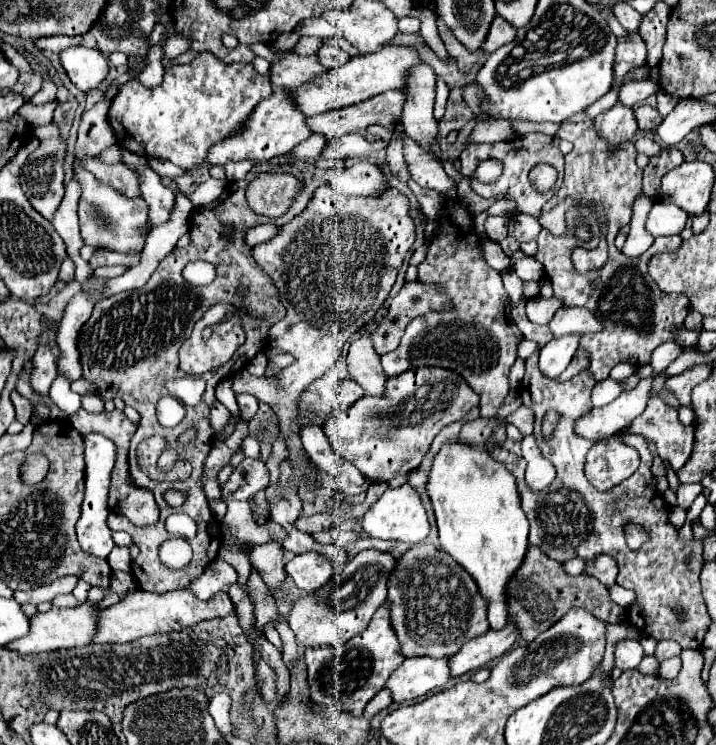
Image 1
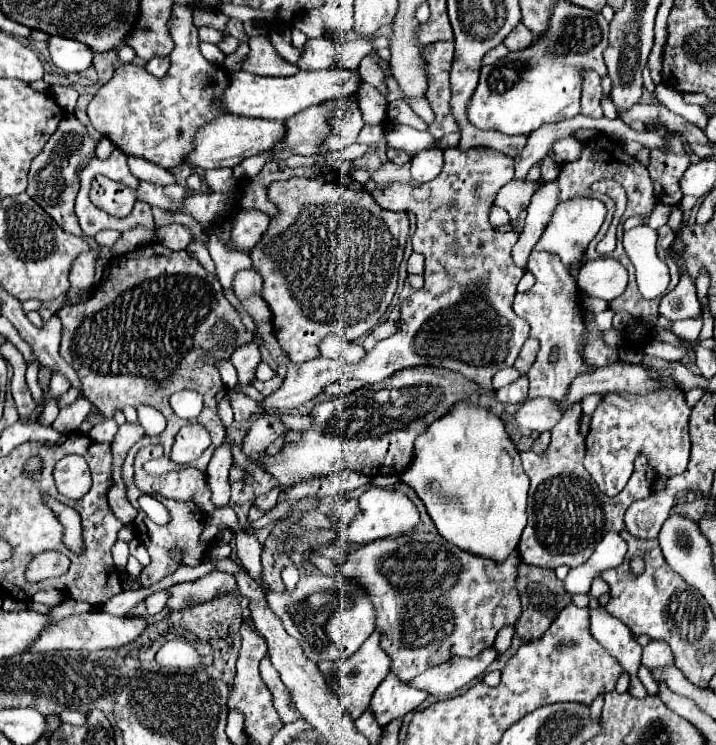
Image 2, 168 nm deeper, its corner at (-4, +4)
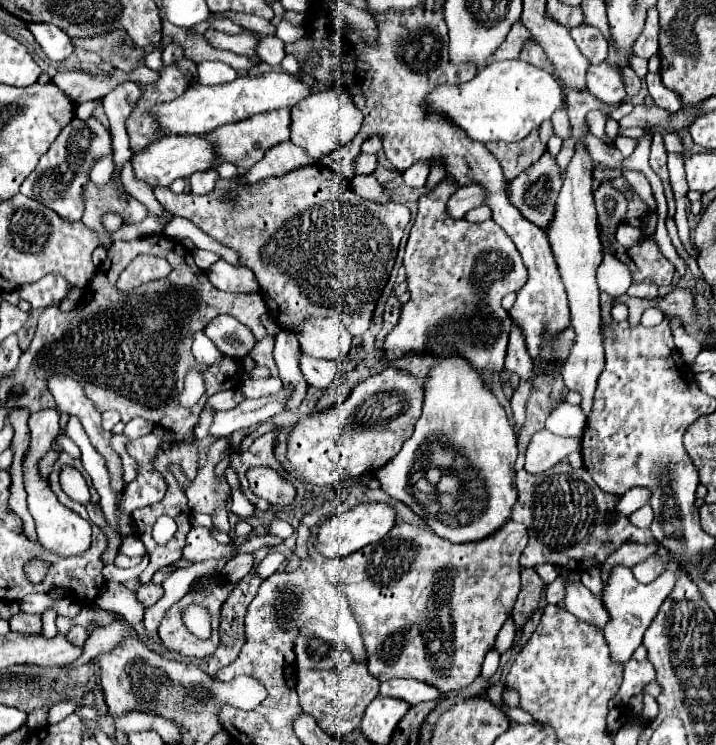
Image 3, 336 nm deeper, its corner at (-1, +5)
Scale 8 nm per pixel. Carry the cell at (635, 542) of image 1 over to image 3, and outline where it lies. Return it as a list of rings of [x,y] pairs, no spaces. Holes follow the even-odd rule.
[[[644,505],[638,511],[634,511],[628,519],[636,527],[650,527],[650,523],[652,523],[652,507],[650,505]]]

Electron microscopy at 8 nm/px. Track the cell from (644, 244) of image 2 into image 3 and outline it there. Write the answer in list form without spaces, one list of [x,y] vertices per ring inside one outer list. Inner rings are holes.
[[[622,223],[616,231],[616,241],[624,247],[624,249],[630,249],[632,245],[640,243],[642,241],[642,231],[636,229],[636,227],[630,227],[628,223]]]

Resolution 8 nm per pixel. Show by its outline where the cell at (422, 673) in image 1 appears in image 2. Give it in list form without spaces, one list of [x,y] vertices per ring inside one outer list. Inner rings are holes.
[[[391,672],[375,690],[371,700],[371,710],[379,726],[385,726],[395,718],[401,718],[407,712],[413,712],[425,698],[427,698],[425,690],[419,690],[415,686],[409,686],[407,682],[401,682]]]

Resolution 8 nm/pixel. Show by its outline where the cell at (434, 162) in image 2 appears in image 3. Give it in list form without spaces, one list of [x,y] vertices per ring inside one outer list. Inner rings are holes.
[[[416,163],[402,173],[402,179],[408,187],[424,187],[428,173],[430,173],[428,163]]]

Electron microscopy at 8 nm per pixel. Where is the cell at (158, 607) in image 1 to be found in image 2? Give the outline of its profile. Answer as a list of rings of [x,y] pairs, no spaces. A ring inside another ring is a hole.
[[[89,612],[63,618],[41,634],[31,652],[35,650],[103,650],[133,642],[147,628],[147,618],[141,616],[113,616],[107,612]]]

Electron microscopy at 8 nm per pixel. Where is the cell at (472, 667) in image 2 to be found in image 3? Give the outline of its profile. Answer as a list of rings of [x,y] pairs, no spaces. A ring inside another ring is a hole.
[[[388,679],[380,683],[380,697],[394,697],[406,701],[410,707],[424,703],[424,701],[434,701],[440,697],[438,689],[432,689],[432,685],[416,681],[416,679]]]

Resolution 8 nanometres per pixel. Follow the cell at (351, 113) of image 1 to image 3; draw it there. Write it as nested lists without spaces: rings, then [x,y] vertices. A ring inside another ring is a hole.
[[[276,109],[276,111],[270,111],[270,113],[252,115],[252,117],[244,119],[244,121],[216,127],[214,131],[204,133],[200,137],[204,137],[210,143],[212,151],[216,155],[212,169],[216,169],[220,163],[228,163],[230,161],[240,171],[248,171],[256,161],[260,161],[260,157],[264,157],[266,149],[270,149],[272,145],[276,145],[280,141],[288,141],[290,139],[290,111],[288,109]]]

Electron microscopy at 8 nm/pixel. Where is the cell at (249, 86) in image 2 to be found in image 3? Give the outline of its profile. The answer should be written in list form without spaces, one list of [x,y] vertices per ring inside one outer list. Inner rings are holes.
[[[284,71],[280,73],[264,73],[260,77],[238,77],[236,81],[228,85],[200,85],[192,83],[180,97],[174,101],[158,103],[150,111],[156,117],[160,125],[160,137],[170,137],[170,135],[200,135],[208,133],[220,125],[232,123],[232,121],[242,121],[246,117],[252,117],[256,113],[268,113],[272,109],[280,107],[292,107],[296,101],[304,99],[310,95],[310,87],[300,81],[296,75],[288,75]]]

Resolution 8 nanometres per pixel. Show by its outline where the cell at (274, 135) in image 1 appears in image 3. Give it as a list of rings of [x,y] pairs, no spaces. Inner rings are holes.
[[[184,135],[184,137],[164,137],[158,143],[152,143],[148,149],[132,155],[130,163],[136,179],[148,183],[150,187],[168,187],[178,177],[190,177],[196,171],[204,171],[206,165],[212,165],[214,153],[200,135]]]

